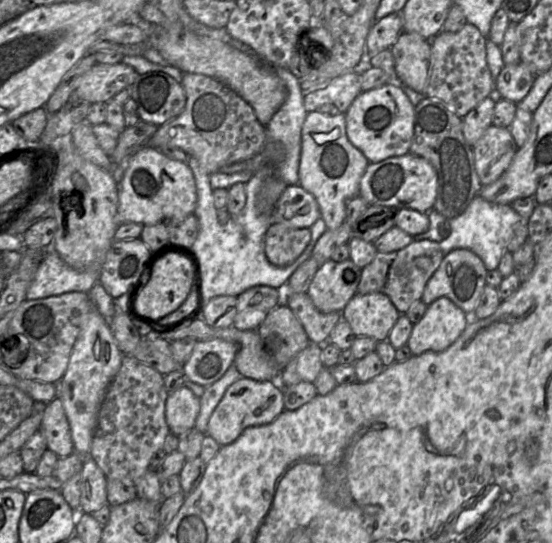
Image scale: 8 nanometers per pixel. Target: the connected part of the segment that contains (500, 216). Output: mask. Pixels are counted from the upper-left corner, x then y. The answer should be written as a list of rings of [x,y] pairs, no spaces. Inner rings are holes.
[[[477,195],[466,210],[458,217],[447,219],[434,210],[428,213],[429,228],[426,232],[413,237],[413,241],[430,240],[438,243],[442,253],[448,254],[454,249],[468,249],[483,261],[487,271],[497,269],[502,256],[507,252],[507,244],[513,234],[514,225],[523,218],[510,205],[495,204]],[[448,223],[451,227],[449,236],[445,239],[439,234],[439,227]]]

